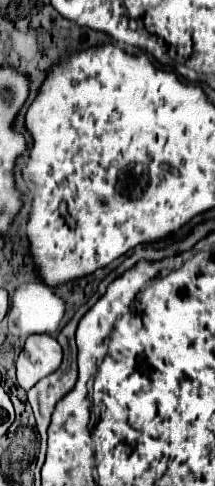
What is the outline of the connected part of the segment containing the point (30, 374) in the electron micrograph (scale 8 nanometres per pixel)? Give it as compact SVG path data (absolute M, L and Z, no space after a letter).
M29 336L17 358L17 382L23 390L35 386L41 378L55 372L61 364L63 350L51 336Z

